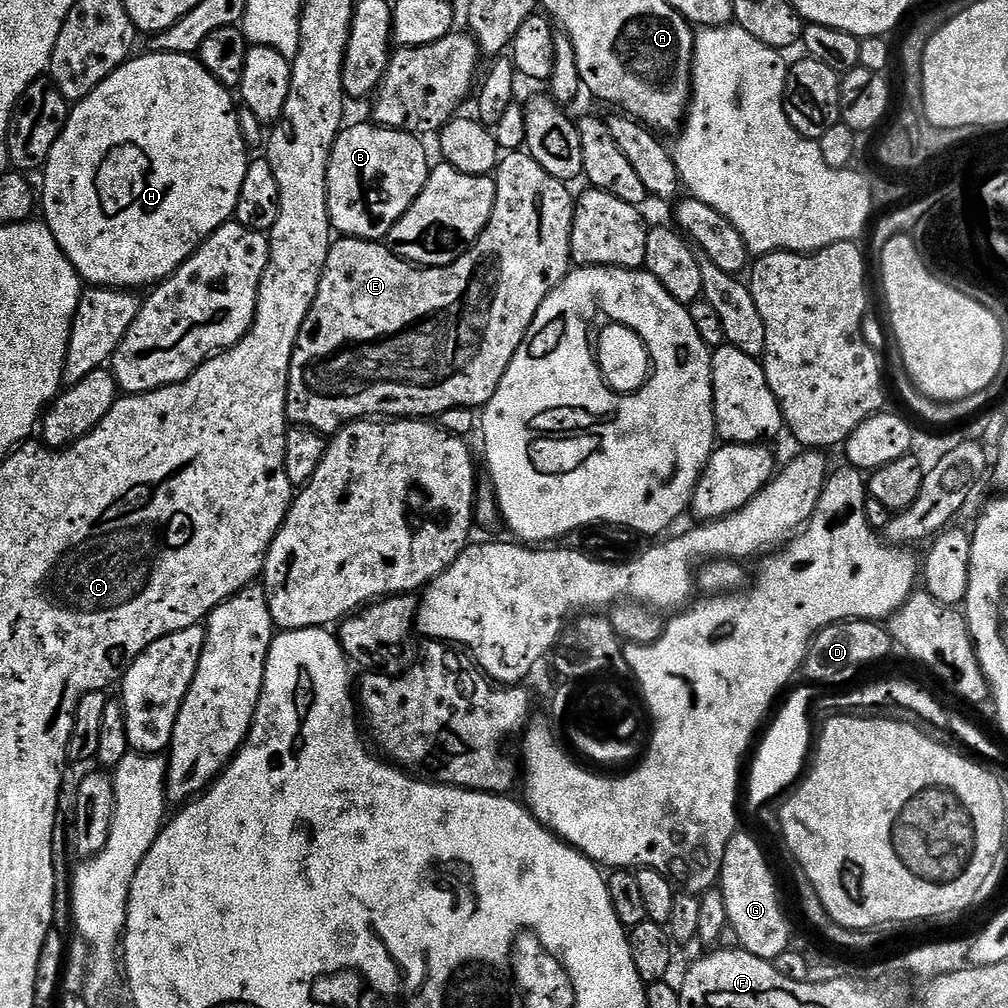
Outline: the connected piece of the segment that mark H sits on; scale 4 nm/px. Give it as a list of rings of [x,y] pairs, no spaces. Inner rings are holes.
[[[148,52],[143,55],[144,56],[139,56],[139,54],[133,55],[126,63],[120,65],[119,68],[115,68],[90,95],[75,101],[75,103],[71,105],[68,113],[68,121],[64,124],[62,134],[58,134],[58,142],[54,142],[54,146],[48,155],[48,161],[44,163],[42,169],[42,177],[44,176],[44,196],[42,192],[42,212],[44,208],[44,216],[42,215],[43,223],[48,225],[49,230],[54,234],[54,238],[62,250],[62,254],[66,254],[66,258],[70,258],[70,262],[74,266],[74,270],[80,275],[81,281],[88,286],[118,288],[121,290],[141,290],[140,288],[145,287],[144,289],[147,289],[149,286],[155,286],[159,284],[161,280],[167,280],[168,277],[175,274],[216,231],[235,217],[236,207],[238,206],[238,194],[242,194],[242,181],[246,179],[246,170],[250,163],[248,148],[244,145],[244,132],[240,129],[240,116],[236,113],[237,101],[234,99],[233,93],[229,91],[229,89],[223,88],[223,86],[203,68],[195,55],[183,56],[182,54],[166,54],[165,52]]]

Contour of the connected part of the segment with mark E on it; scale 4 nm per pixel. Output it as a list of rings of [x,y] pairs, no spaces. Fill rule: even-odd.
[[[509,151],[496,165],[494,173],[496,182],[496,201],[494,202],[494,210],[490,214],[490,222],[486,226],[486,230],[482,230],[482,234],[474,242],[474,246],[466,254],[462,254],[453,264],[447,264],[444,268],[426,268],[410,264],[401,256],[396,255],[387,243],[377,242],[375,240],[353,240],[351,238],[340,238],[333,243],[328,257],[326,258],[326,266],[324,273],[320,279],[318,286],[318,294],[314,298],[314,302],[310,306],[310,314],[306,318],[306,322],[302,326],[302,330],[298,334],[298,342],[294,346],[294,354],[292,355],[292,365],[290,366],[290,374],[288,375],[288,423],[292,426],[301,428],[313,428],[315,432],[321,434],[335,434],[344,427],[345,424],[351,424],[353,420],[367,420],[369,418],[440,418],[443,412],[452,412],[455,408],[476,408],[483,409],[484,405],[490,402],[490,398],[494,398],[494,394],[498,390],[498,386],[502,382],[502,378],[506,374],[506,370],[510,366],[510,362],[514,358],[514,354],[518,350],[518,346],[522,346],[522,342],[526,338],[526,334],[530,330],[530,326],[534,322],[534,314],[538,314],[538,306],[542,306],[542,302],[549,294],[563,282],[565,276],[570,271],[572,264],[572,219],[576,213],[574,207],[574,196],[568,193],[569,185],[563,180],[554,178],[546,170],[542,170],[539,162],[529,156],[527,151]]]

